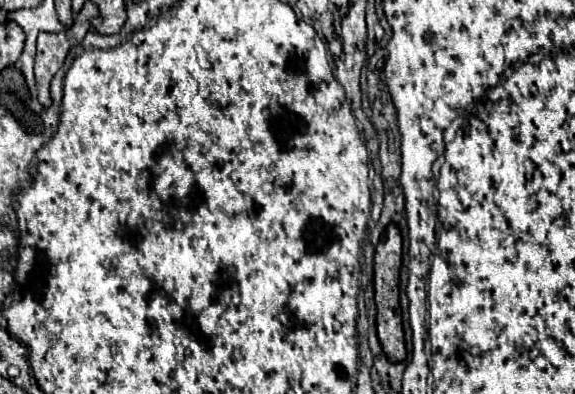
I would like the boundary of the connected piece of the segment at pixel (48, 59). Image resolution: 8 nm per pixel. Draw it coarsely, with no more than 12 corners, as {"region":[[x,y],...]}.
{"region":[[65,32],[37,38],[39,102],[51,106],[49,84],[71,44]]}

